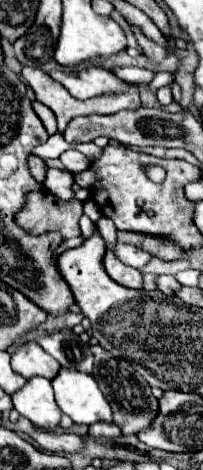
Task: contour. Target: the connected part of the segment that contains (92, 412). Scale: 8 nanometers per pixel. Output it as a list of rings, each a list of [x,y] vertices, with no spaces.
[[[61,369],[61,373],[51,383],[55,389],[57,405],[75,423],[79,425],[93,425],[97,421],[113,423],[113,411],[91,375],[73,369]]]

